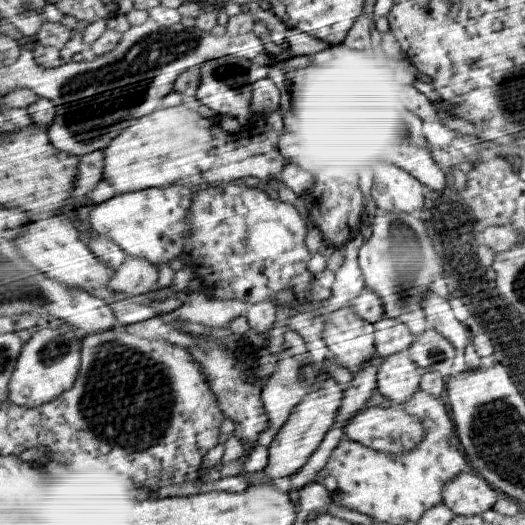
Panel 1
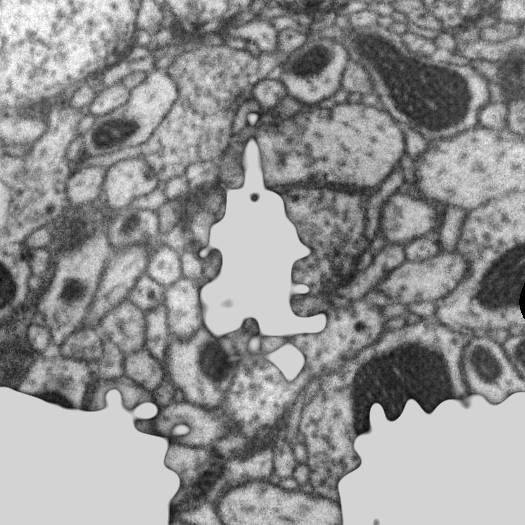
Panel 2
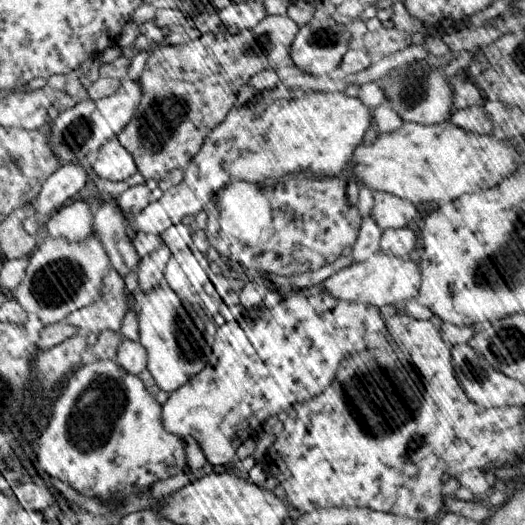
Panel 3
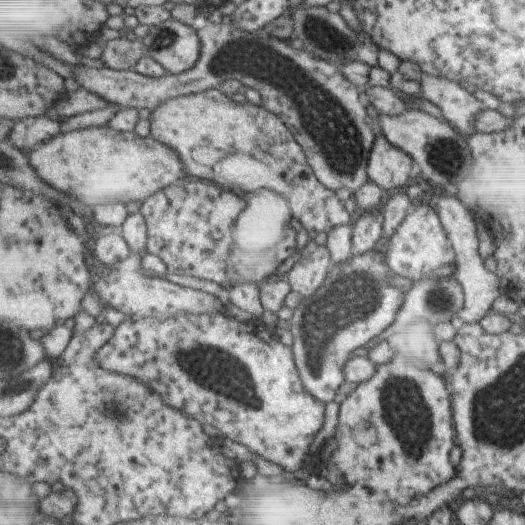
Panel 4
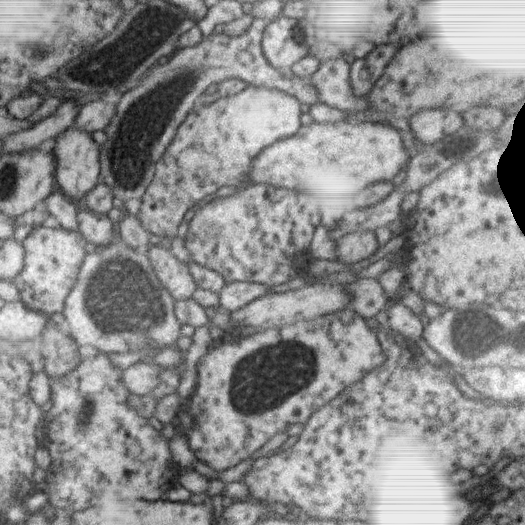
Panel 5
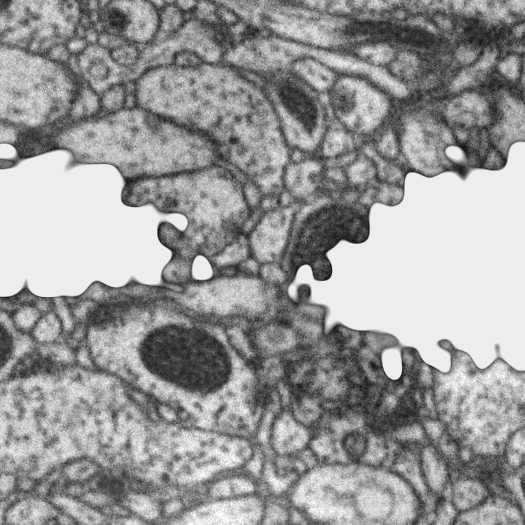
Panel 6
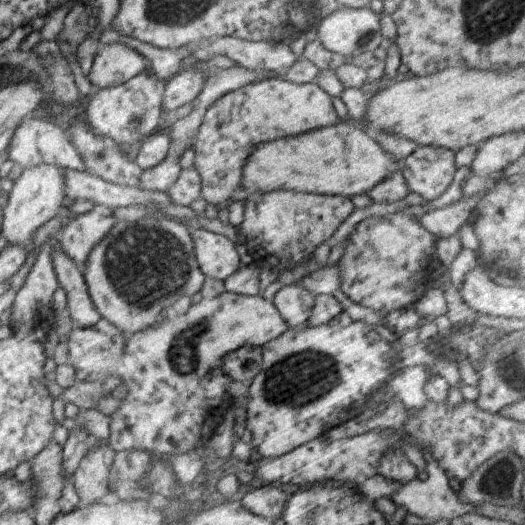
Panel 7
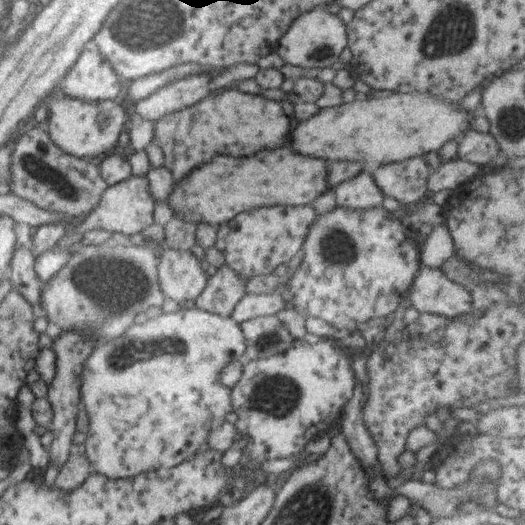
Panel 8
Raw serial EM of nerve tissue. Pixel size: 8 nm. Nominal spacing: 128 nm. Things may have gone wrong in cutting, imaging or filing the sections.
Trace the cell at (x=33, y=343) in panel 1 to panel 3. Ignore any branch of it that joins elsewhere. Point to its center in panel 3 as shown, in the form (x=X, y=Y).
(x=487, y=388)

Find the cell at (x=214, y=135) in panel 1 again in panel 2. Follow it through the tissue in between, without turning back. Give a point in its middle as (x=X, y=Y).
(x=359, y=146)

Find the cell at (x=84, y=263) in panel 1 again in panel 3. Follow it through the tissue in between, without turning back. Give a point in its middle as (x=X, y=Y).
(x=381, y=281)

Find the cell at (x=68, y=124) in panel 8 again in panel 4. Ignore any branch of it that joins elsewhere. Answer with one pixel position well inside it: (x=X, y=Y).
(x=389, y=167)

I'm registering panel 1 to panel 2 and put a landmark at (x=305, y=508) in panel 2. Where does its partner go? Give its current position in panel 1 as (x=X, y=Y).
(x=219, y=508)

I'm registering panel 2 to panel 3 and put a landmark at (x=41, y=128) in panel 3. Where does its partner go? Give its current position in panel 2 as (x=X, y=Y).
(x=61, y=139)

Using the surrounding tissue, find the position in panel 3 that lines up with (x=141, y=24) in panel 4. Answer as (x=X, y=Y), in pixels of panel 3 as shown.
(x=365, y=17)

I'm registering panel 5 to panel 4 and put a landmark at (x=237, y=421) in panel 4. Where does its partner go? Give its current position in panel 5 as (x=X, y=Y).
(x=256, y=423)

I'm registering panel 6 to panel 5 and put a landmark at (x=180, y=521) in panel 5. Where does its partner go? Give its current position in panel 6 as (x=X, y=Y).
(x=293, y=488)

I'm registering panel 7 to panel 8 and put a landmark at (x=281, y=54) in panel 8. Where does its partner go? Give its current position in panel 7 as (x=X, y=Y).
(x=319, y=37)

